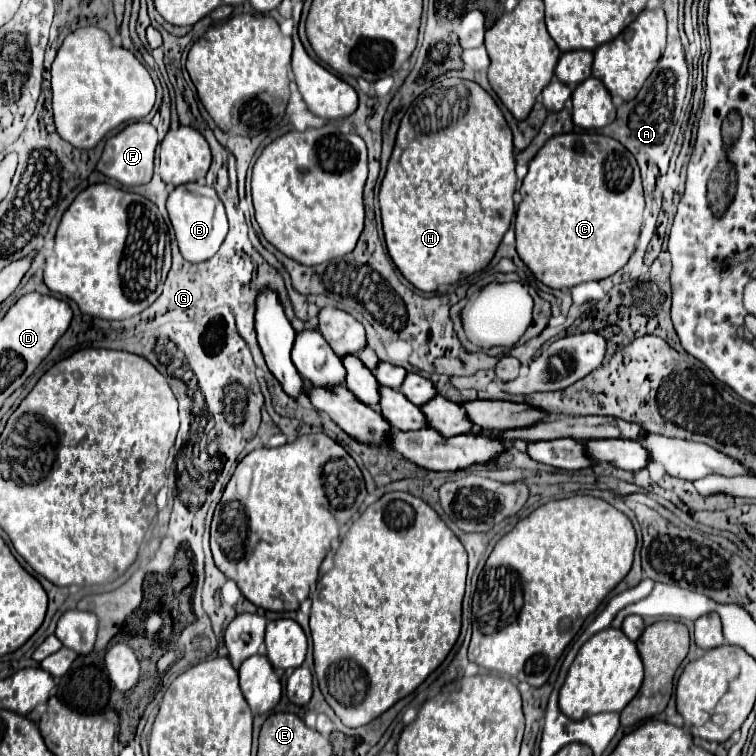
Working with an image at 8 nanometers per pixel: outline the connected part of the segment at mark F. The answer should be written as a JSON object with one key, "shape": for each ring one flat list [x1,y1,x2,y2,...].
{"shape":[[145,122,129,124,125,130,121,130,119,134,107,140,105,150,97,162,97,170,103,172,107,178,117,180,123,186,147,184,153,176,153,154,155,154,157,142,159,142,157,132,151,124,145,124]]}

